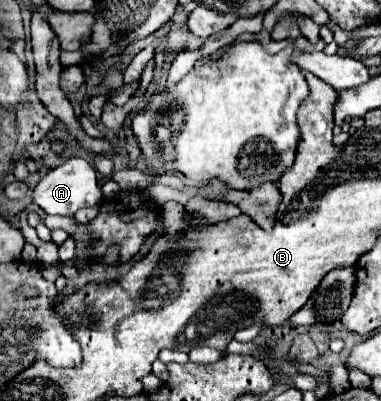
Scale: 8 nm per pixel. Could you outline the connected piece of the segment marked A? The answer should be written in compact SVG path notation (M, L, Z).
M70 157L66 159L60 167L50 169L36 185L32 201L42 207L50 215L64 215L64 217L74 217L76 211L88 209L88 207L98 207L102 203L102 191L96 183L96 169L92 167L90 161L84 157Z

